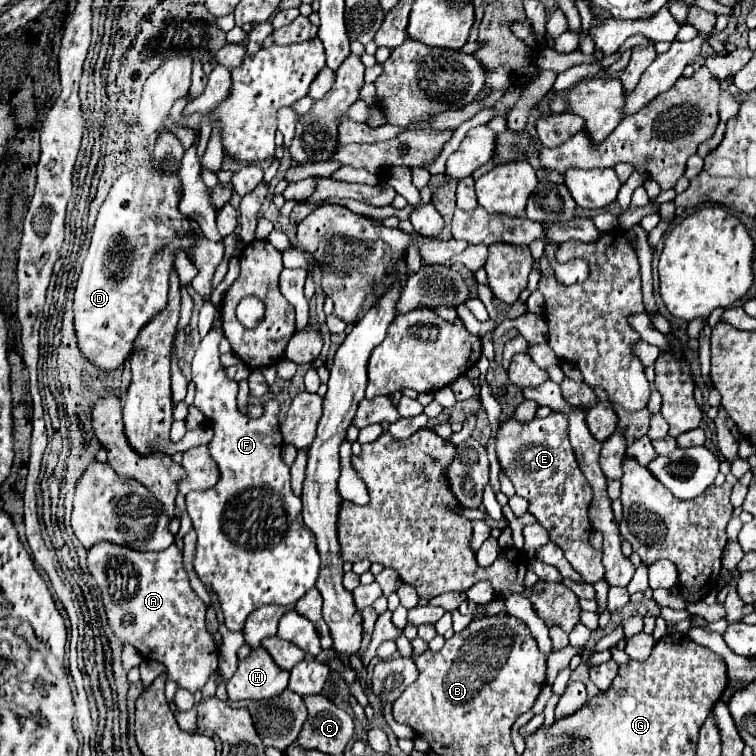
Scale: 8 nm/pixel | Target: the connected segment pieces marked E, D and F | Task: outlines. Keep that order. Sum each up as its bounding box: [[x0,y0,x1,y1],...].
[[495,412,605,582],[73,160,223,372],[187,316,319,630]]

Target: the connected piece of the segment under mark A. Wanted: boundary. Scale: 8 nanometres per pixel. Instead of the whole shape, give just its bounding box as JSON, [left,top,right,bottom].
[87,542,217,694]

